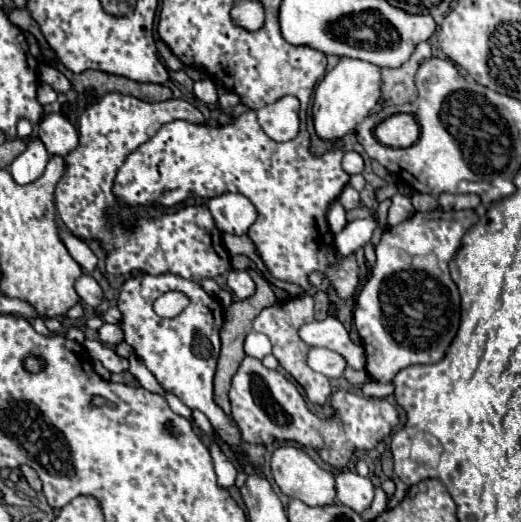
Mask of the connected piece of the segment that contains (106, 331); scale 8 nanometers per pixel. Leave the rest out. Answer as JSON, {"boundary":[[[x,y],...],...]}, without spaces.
{"boundary":[[[103,324],[101,330],[99,330],[99,334],[101,334],[101,342],[105,342],[109,346],[117,346],[123,340],[123,332],[115,324]]]}

